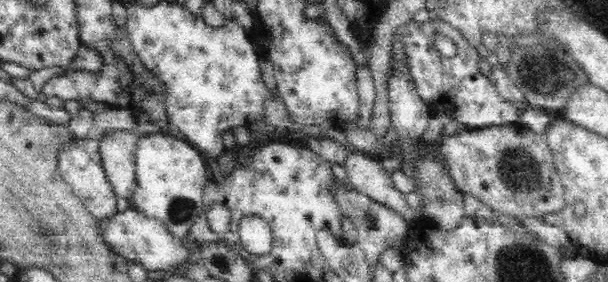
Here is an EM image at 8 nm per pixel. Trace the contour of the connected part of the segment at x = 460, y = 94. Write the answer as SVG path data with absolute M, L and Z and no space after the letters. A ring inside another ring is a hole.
M438 20L423 25L411 22L398 23L392 29L390 61L385 69L388 90L391 89L392 79L400 76L412 86L412 92L427 107L430 116L446 115L450 120L460 121L470 129L486 129L518 123L519 105L504 99L491 79L482 73L478 61L477 51L466 48L460 35L444 22ZM438 39L453 41L458 46L458 55L444 57L436 45Z

